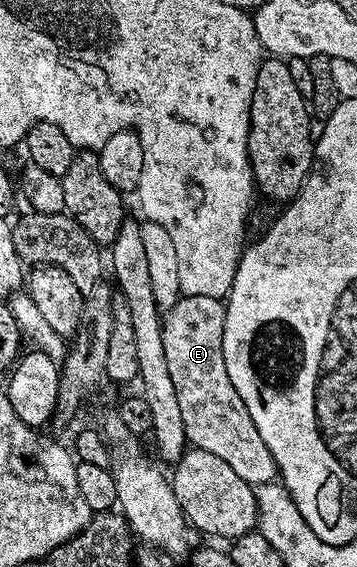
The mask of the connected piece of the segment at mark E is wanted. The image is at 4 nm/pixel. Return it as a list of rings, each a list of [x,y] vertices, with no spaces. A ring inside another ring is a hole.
[[[205,295],[180,296],[179,302],[166,310],[162,320],[165,363],[169,363],[169,375],[177,391],[187,445],[217,455],[252,487],[272,484],[277,477],[273,455],[265,447],[257,427],[253,427],[253,419],[249,419],[249,411],[245,403],[241,403],[241,395],[237,395],[229,371],[225,371],[224,302]]]

